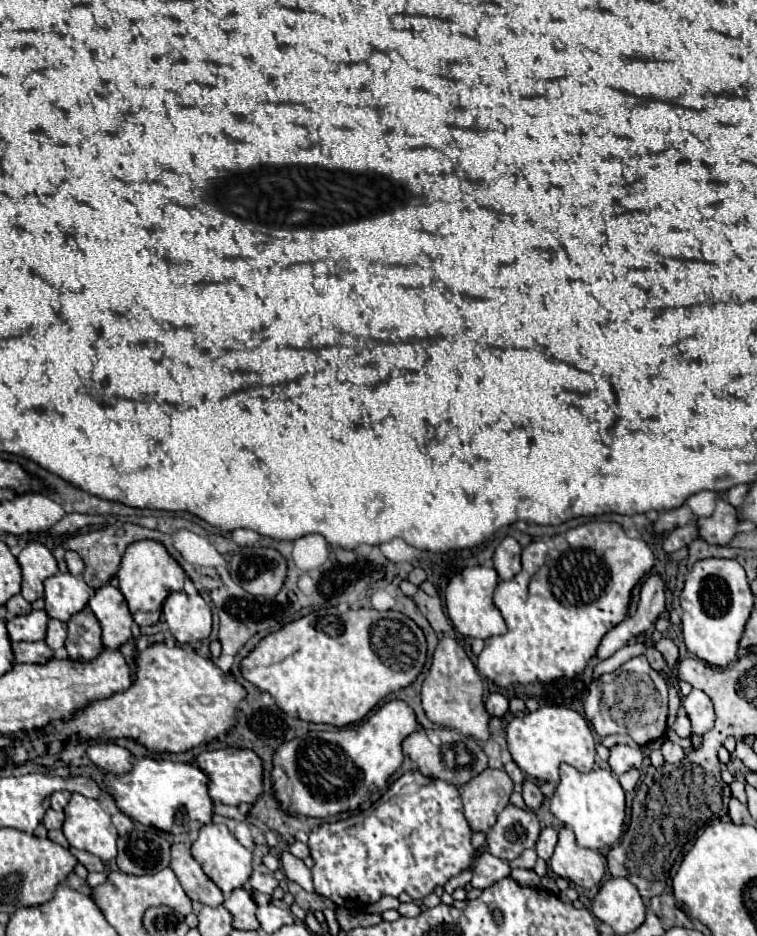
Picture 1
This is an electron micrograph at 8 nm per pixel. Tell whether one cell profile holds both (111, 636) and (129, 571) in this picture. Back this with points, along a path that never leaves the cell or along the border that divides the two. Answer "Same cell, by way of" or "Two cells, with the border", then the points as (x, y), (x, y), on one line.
Two cells, with the border (118, 587), (118, 589), (122, 591), (122, 595), (124, 595), (124, 597), (126, 598), (130, 613), (133, 617), (133, 622)

